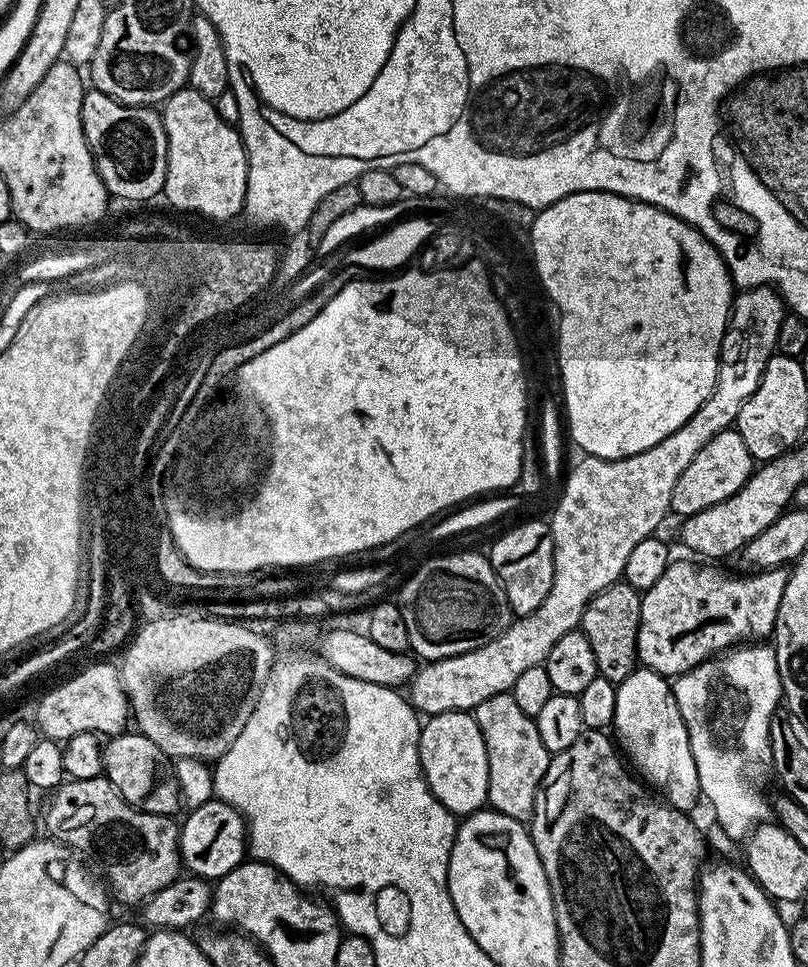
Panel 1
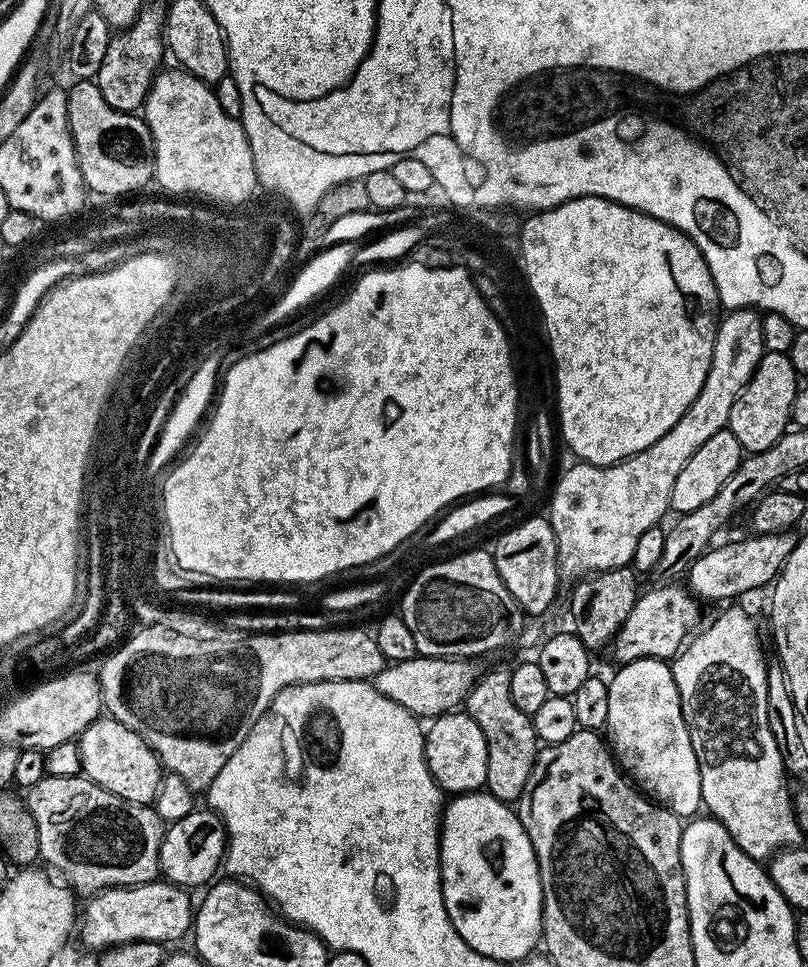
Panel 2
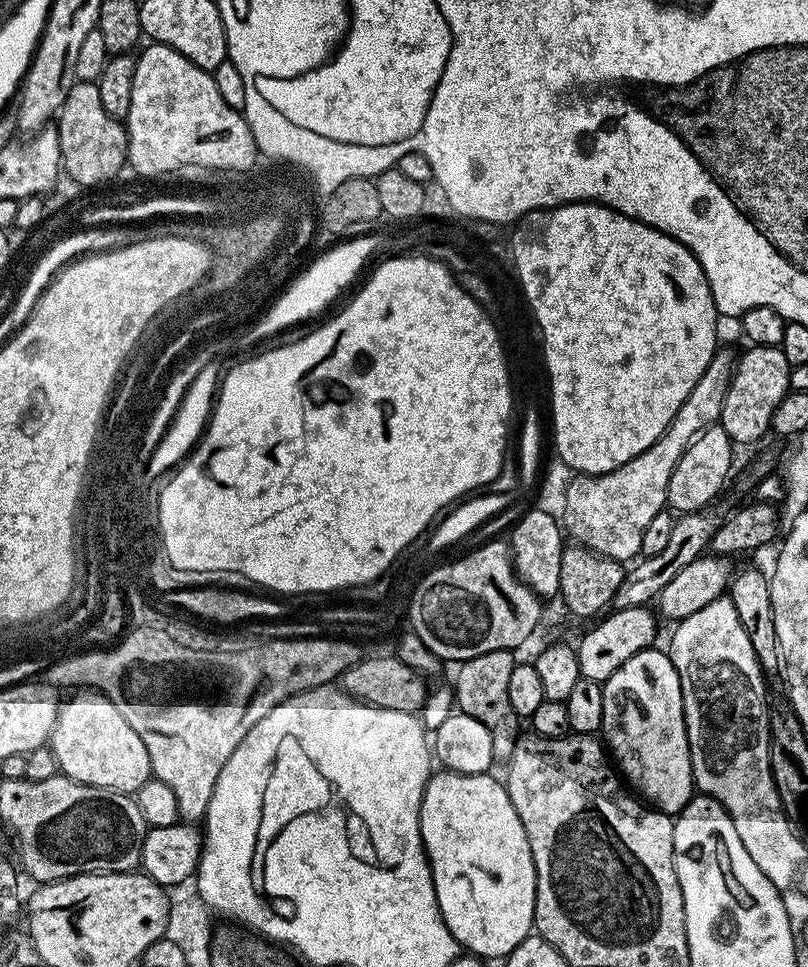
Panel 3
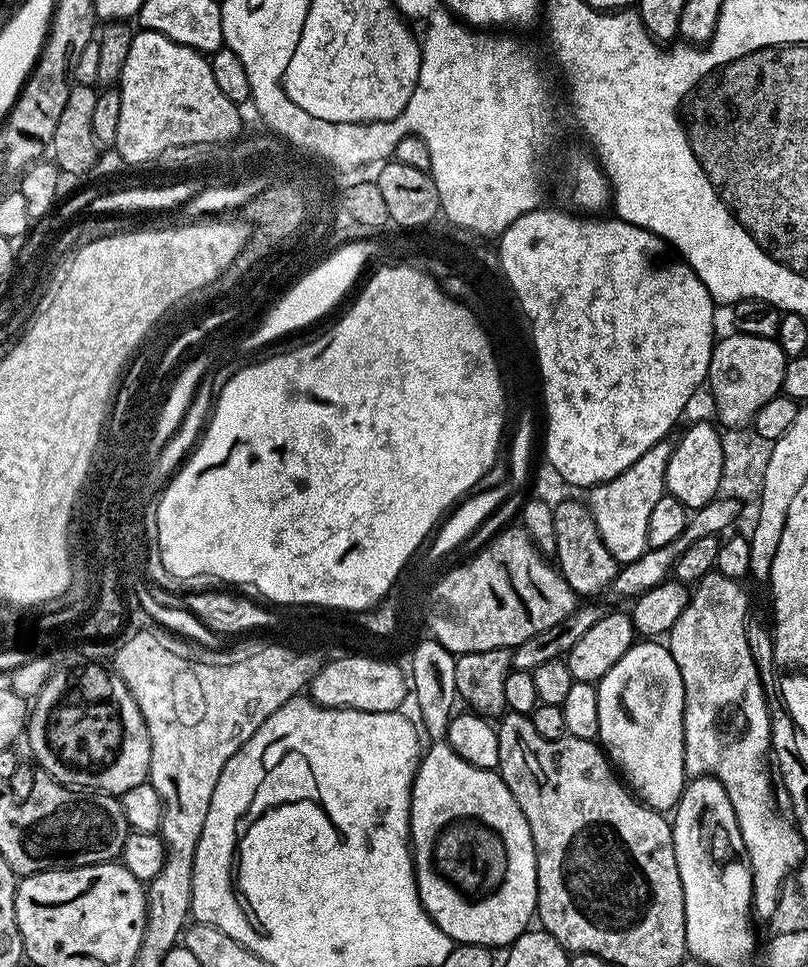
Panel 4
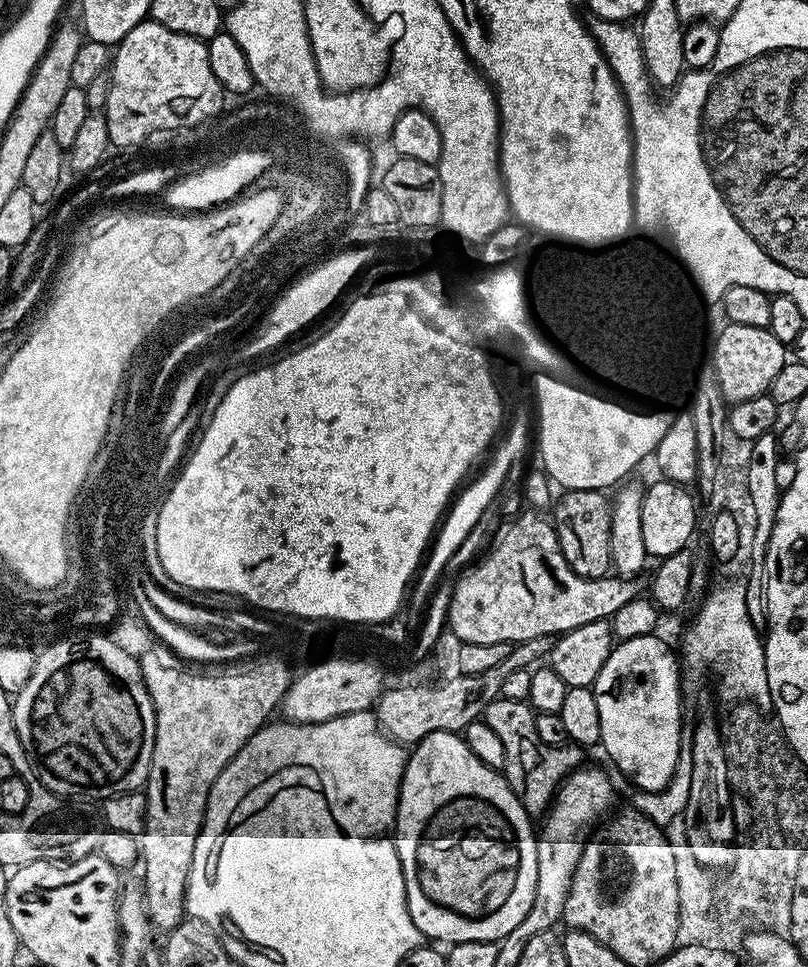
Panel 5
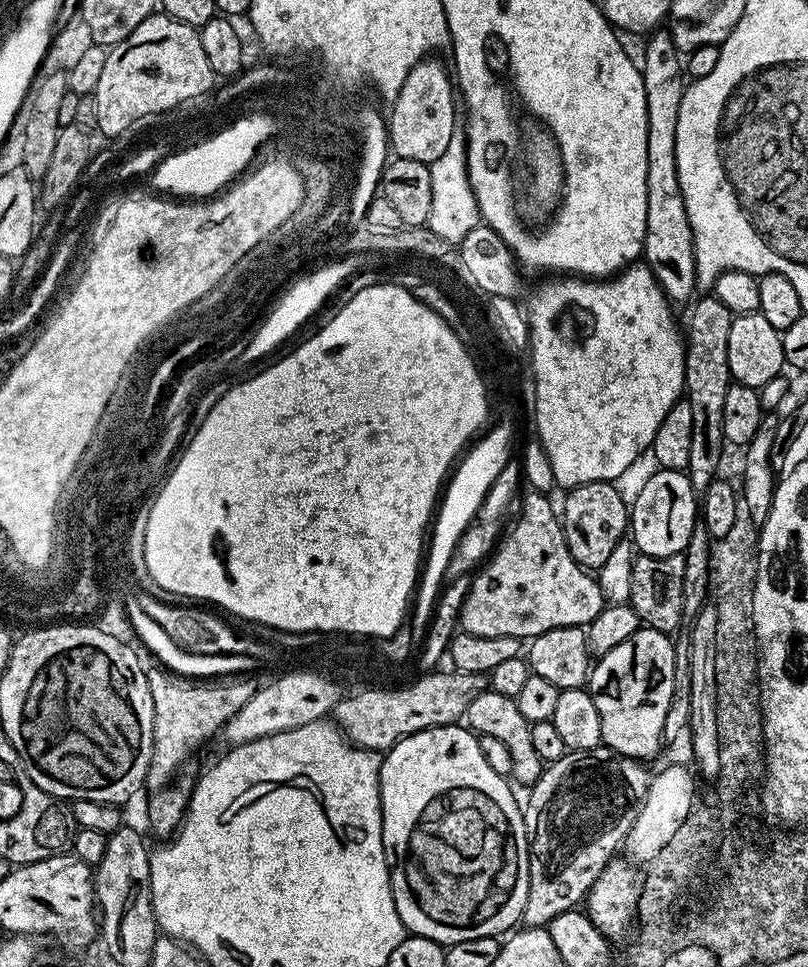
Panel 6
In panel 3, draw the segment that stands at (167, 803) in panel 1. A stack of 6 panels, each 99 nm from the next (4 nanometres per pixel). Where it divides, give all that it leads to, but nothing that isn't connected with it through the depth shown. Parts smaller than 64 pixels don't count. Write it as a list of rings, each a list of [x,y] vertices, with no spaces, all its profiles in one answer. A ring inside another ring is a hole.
[[[76,694],[73,700],[64,700],[59,716],[56,717],[56,725],[52,728],[50,747],[56,759],[57,769],[63,775],[79,784],[89,784],[95,788],[113,788],[115,792],[135,794],[145,782],[152,776],[150,766],[150,754],[146,754],[146,746],[138,734],[122,718],[122,710],[110,702],[110,698],[103,694]]]

